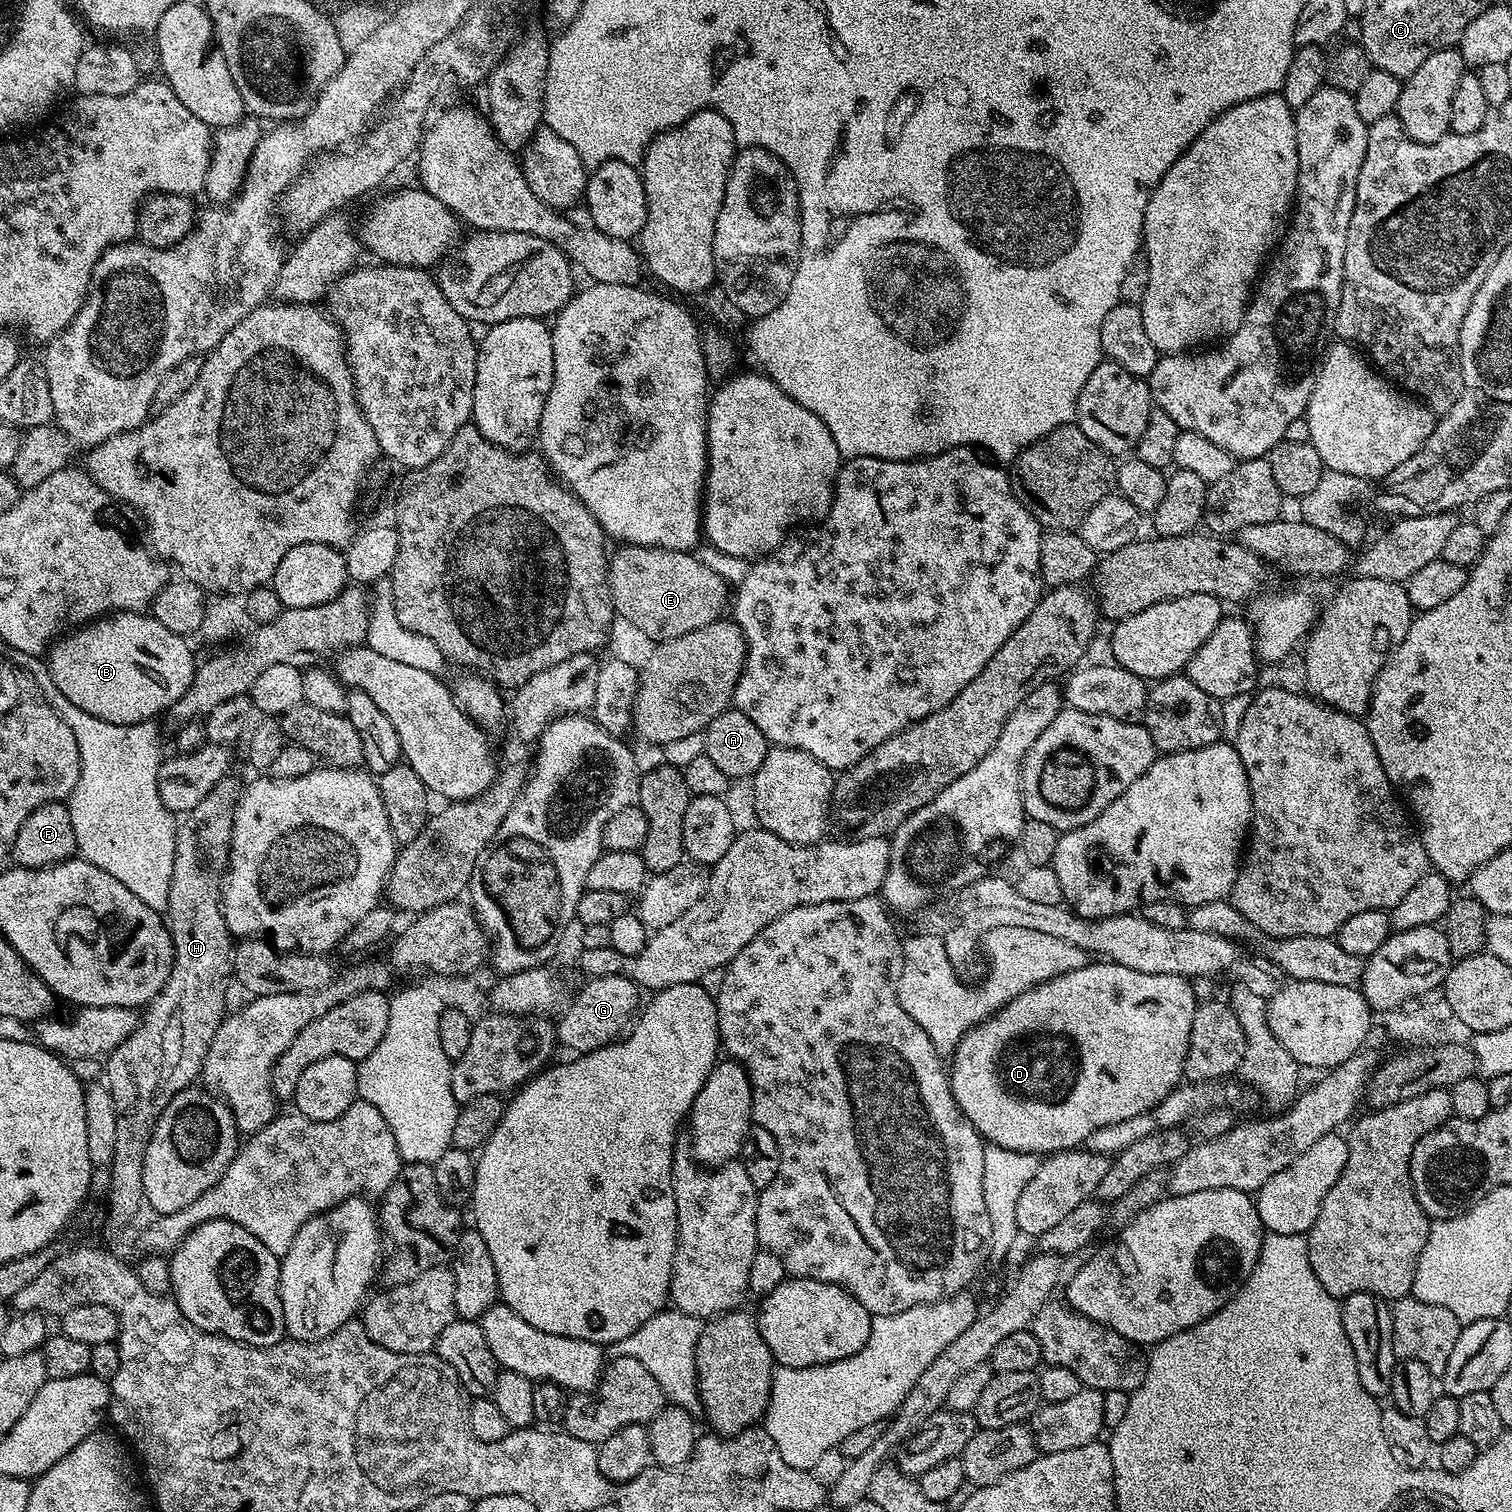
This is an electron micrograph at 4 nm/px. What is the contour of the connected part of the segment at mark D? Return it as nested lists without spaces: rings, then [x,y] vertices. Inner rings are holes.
[[[1090,962],[1084,968],[1061,972],[1058,978],[1050,978],[1018,994],[1018,998],[1011,1000],[1005,1008],[968,1029],[956,1043],[950,1056],[950,1083],[956,1104],[989,1145],[1033,1154],[1067,1152],[1070,1148],[1081,1147],[1090,1134],[1094,1134],[1094,1130],[1102,1130],[1102,1126],[1114,1126],[1116,1122],[1126,1122],[1126,1118],[1134,1118],[1134,1114],[1142,1114],[1158,1106],[1158,1102],[1162,1102],[1162,1098],[1166,1098],[1166,1094],[1170,1094],[1181,1083],[1190,1042],[1190,1022],[1194,1022],[1197,1003],[1195,987],[1183,976],[1142,974],[1139,970],[1130,970],[1130,966],[1111,962]]]

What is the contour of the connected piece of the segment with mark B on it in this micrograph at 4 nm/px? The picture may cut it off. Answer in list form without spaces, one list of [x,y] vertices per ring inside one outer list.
[[[118,612],[61,635],[51,645],[50,651],[46,656],[46,663],[52,675],[54,686],[58,686],[58,690],[62,690],[62,694],[66,694],[66,698],[70,698],[70,702],[74,702],[74,706],[78,706],[78,710],[82,710],[86,714],[94,714],[94,718],[102,718],[102,722],[140,724],[144,720],[156,720],[160,711],[161,715],[165,710],[172,708],[174,702],[178,702],[178,698],[182,698],[182,694],[186,694],[186,690],[190,690],[190,682],[196,673],[198,660],[197,657],[192,657],[188,644],[189,641],[185,637],[174,634],[174,630],[166,630],[166,626],[162,626],[162,622],[155,620],[151,614],[145,614],[144,612]]]

